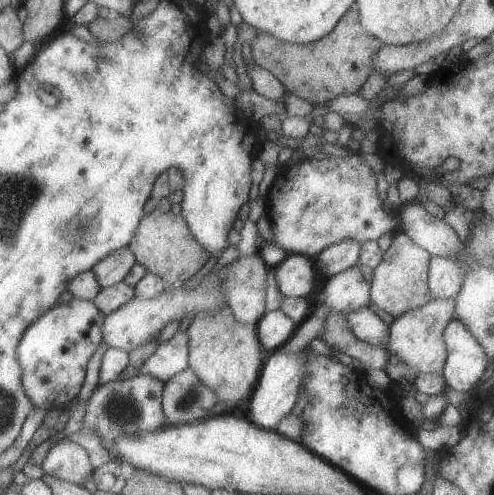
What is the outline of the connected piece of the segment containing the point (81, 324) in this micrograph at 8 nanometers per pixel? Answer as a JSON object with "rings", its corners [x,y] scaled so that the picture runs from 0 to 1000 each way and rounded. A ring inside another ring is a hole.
{"rings":[[[148,602],[140,614],[113,612],[53,665],[36,717],[49,745],[49,782],[75,828],[97,832],[113,822],[138,822],[162,798],[184,725],[211,697],[213,640],[190,610]]]}

